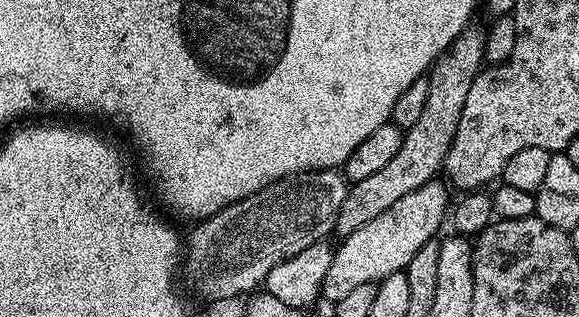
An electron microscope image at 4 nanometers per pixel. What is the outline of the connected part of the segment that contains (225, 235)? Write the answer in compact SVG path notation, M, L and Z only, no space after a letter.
M339 169L301 170L299 174L289 174L270 183L266 188L222 208L222 212L197 221L192 235L186 238L186 257L182 262L183 273L188 273L190 281L204 298L236 298L239 294L248 296L263 283L264 277L282 260L310 248L310 244L323 242L336 229L338 212L342 200L346 200L350 183Z

